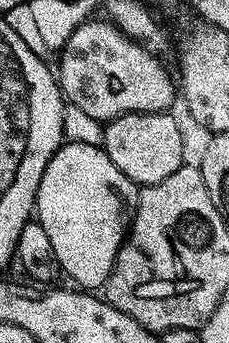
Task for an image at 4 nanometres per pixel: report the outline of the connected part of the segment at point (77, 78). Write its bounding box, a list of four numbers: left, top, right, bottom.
[56,18,176,122]

